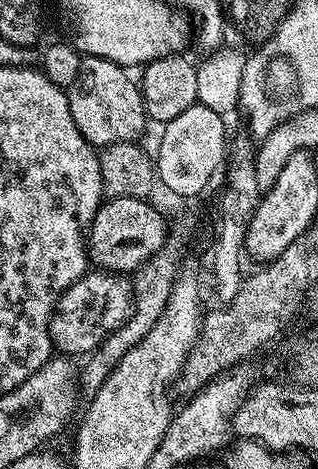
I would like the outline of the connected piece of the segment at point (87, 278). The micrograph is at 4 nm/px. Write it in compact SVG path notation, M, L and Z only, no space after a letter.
M89 272L60 294L48 322L53 347L64 356L87 356L132 314L132 278L111 272Z

